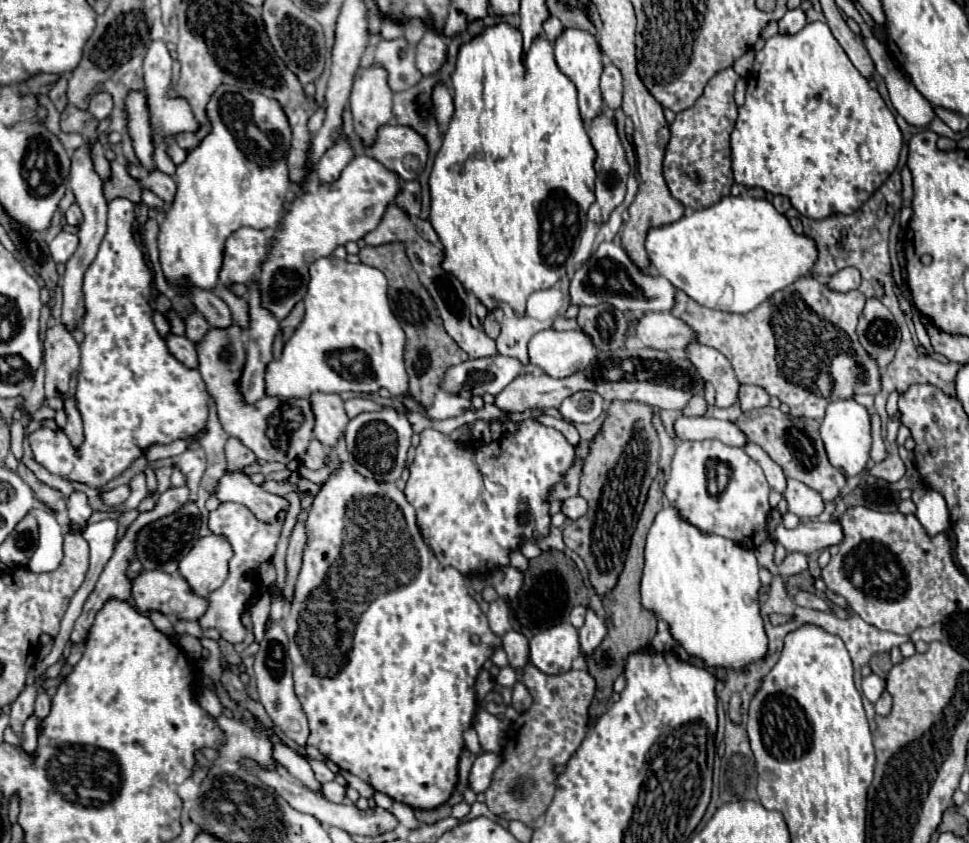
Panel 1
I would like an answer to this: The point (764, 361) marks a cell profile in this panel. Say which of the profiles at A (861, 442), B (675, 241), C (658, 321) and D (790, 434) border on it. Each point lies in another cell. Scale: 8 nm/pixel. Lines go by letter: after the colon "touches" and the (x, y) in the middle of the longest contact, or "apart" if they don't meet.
A: touches (833, 402)
B: touches (737, 312)
C: touches (685, 322)
D: touches (802, 416)

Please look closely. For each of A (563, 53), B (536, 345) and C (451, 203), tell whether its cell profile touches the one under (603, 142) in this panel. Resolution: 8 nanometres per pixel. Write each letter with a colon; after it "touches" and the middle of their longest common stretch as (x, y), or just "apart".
A: touches (595, 116)
B: apart
C: touches (594, 171)

